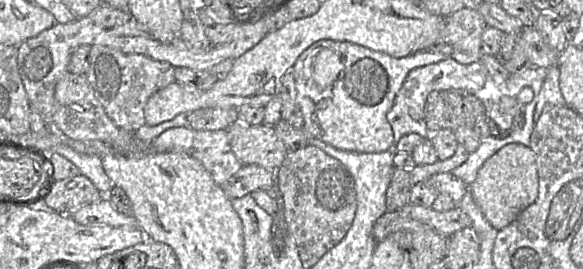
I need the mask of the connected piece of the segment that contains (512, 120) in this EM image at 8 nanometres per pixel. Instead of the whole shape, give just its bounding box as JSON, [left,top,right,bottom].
[386,58,566,186]

